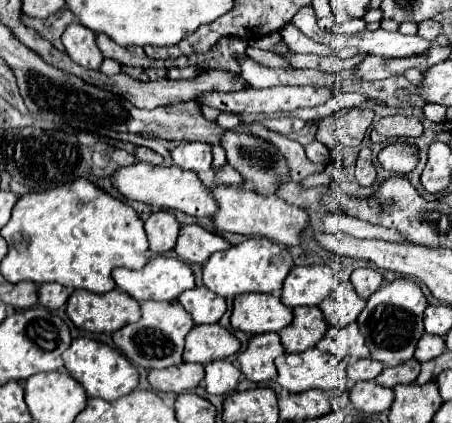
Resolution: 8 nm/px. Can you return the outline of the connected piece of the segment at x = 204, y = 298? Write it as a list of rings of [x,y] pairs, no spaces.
[[[193,287],[179,295],[179,303],[187,309],[197,325],[217,323],[225,313],[225,299],[207,287]]]

